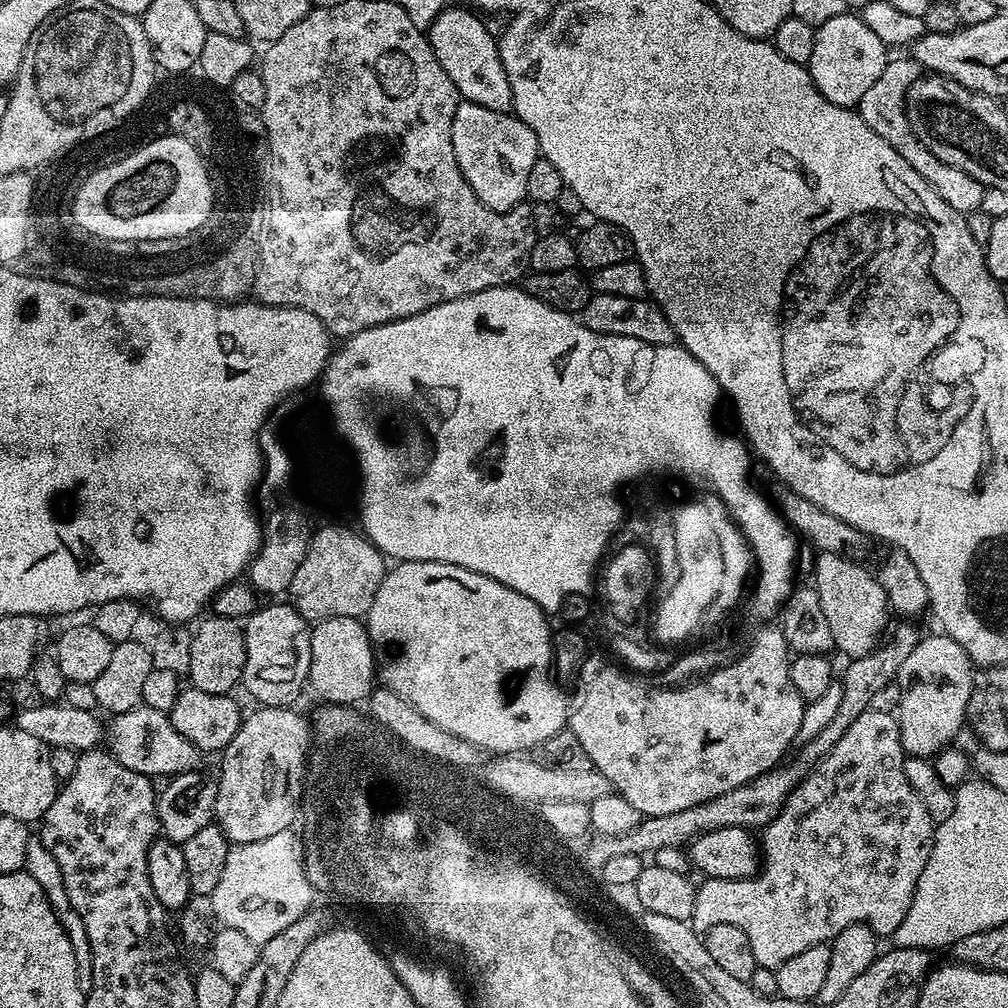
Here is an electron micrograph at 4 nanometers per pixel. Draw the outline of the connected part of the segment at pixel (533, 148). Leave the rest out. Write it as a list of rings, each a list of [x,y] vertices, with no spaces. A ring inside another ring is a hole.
[[[462,100],[456,107],[454,122],[451,124],[451,141],[454,142],[455,160],[467,184],[474,190],[475,196],[495,212],[509,212],[526,198],[526,183],[530,178],[531,167],[540,158],[537,136],[524,122],[513,113],[489,110]]]

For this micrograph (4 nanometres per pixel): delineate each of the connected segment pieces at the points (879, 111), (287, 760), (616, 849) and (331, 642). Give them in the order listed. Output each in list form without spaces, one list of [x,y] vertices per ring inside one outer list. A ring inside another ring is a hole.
[[[911,58],[889,59],[886,70],[882,70],[882,75],[876,79],[874,86],[870,86],[870,90],[866,90],[866,94],[862,94],[858,105],[859,114],[866,122],[866,126],[870,130],[874,130],[874,134],[886,138],[886,142],[890,142],[890,146],[894,146],[894,150],[898,150],[898,154],[902,154],[902,158],[906,158],[906,162],[910,162],[910,166],[914,166],[914,170],[918,170],[918,174],[922,174],[922,178],[935,190],[938,198],[942,198],[942,202],[946,202],[961,214],[978,212],[984,197],[984,184],[970,178],[970,174],[934,158],[934,154],[930,154],[930,150],[926,150],[926,146],[922,146],[922,142],[918,142],[918,138],[906,118],[904,99],[912,83],[920,79],[921,75],[922,69],[917,60]]]
[[[263,706],[255,709],[257,712],[252,712],[243,717],[240,721],[240,729],[238,734],[234,734],[234,738],[222,750],[220,760],[220,776],[216,780],[216,789],[218,790],[218,798],[216,799],[216,814],[214,817],[215,823],[219,824],[220,829],[226,834],[226,838],[232,844],[245,844],[246,842],[262,842],[262,838],[270,838],[274,834],[282,834],[289,831],[293,827],[292,823],[297,823],[298,812],[296,816],[296,807],[300,804],[300,795],[306,790],[306,765],[309,763],[310,745],[313,743],[313,732],[309,721],[304,720],[295,711],[295,707],[289,706],[286,708],[266,708]]]
[[[900,622],[896,629],[893,627],[881,639],[873,652],[847,661],[848,669],[844,672],[844,680],[842,679],[844,693],[842,703],[838,706],[838,714],[834,714],[830,726],[826,726],[826,730],[822,730],[818,738],[814,738],[799,749],[801,752],[797,754],[793,764],[781,763],[734,790],[726,790],[726,794],[718,794],[718,798],[710,798],[710,802],[698,802],[698,806],[690,806],[690,810],[678,810],[678,814],[643,817],[640,824],[634,826],[634,830],[630,830],[627,834],[593,839],[592,849],[588,852],[589,862],[593,866],[599,866],[610,858],[617,857],[618,854],[643,857],[644,852],[655,854],[658,850],[666,850],[666,846],[684,848],[702,834],[723,828],[763,829],[765,824],[769,824],[780,813],[789,794],[800,785],[800,781],[823,760],[825,754],[838,742],[838,738],[842,738],[842,734],[850,730],[850,722],[854,722],[854,718],[869,711],[874,697],[899,677],[902,662],[906,662],[907,656],[914,651],[914,646],[918,646],[922,638],[922,632],[912,624],[915,623]]]
[[[328,616],[325,620],[313,623],[311,630],[310,688],[321,696],[324,704],[356,706],[367,701],[378,680],[378,661],[365,621],[354,616]]]

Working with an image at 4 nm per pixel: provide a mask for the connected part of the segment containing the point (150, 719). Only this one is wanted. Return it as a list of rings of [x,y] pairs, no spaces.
[[[138,707],[134,710],[126,710],[122,714],[112,716],[106,724],[106,744],[112,757],[126,770],[134,770],[138,774],[149,778],[164,776],[171,778],[183,772],[194,772],[201,767],[202,753],[195,748],[178,730],[174,730],[169,713],[150,710],[146,707]]]

